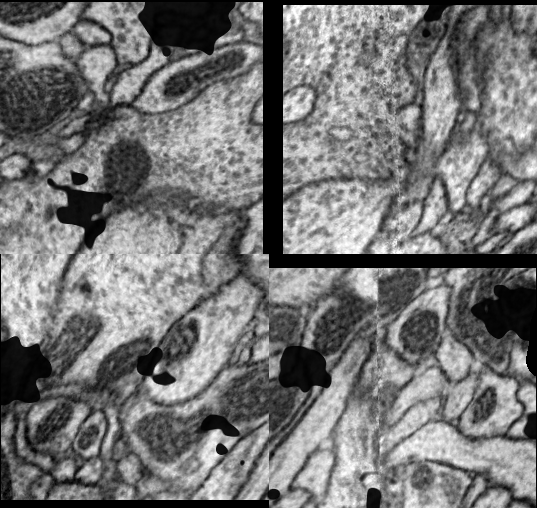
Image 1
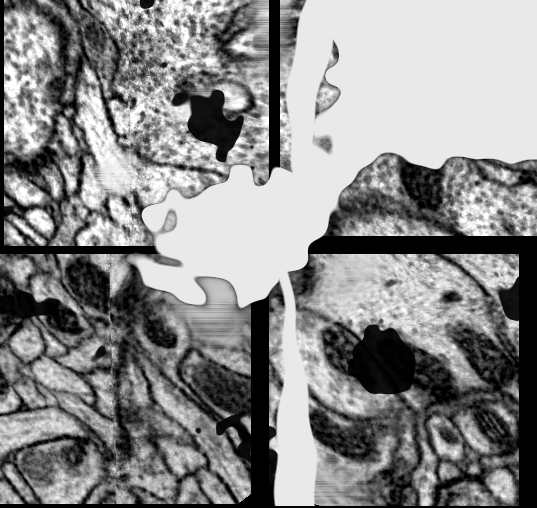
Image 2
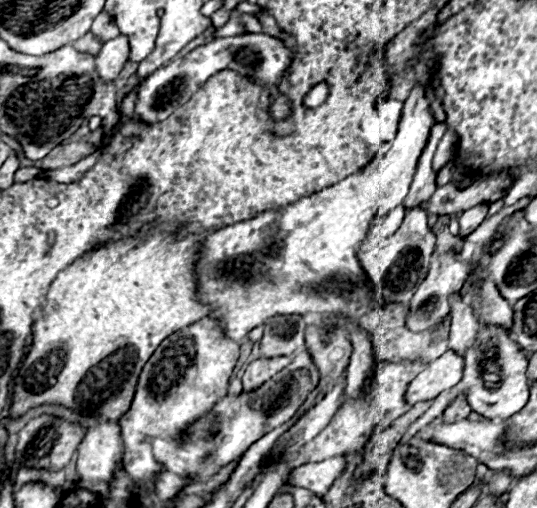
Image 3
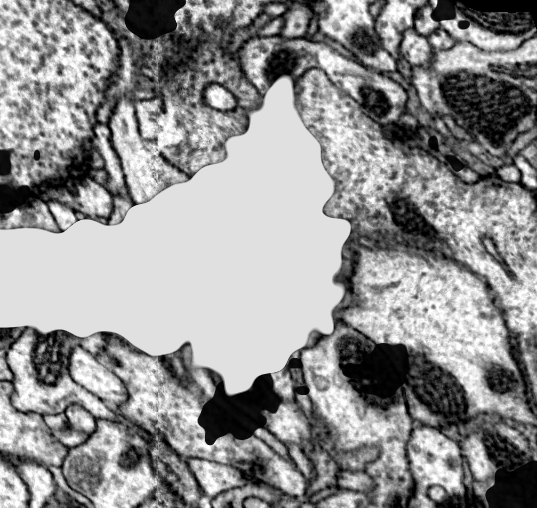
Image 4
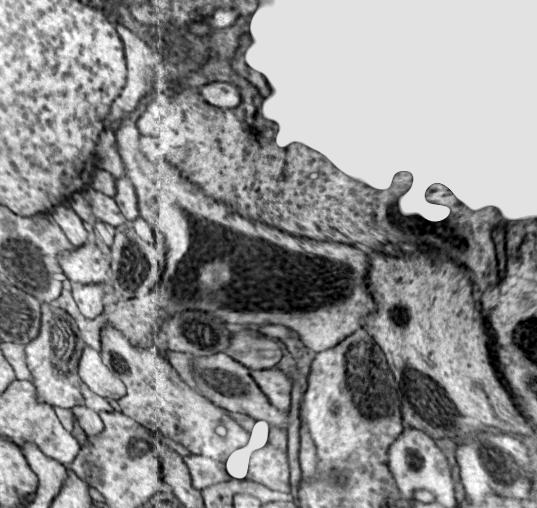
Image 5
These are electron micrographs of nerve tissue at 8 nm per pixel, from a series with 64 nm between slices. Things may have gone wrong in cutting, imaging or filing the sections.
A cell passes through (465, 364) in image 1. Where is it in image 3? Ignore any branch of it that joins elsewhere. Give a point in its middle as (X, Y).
(465, 329)

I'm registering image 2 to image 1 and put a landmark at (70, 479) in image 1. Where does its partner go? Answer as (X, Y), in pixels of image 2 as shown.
(468, 473)

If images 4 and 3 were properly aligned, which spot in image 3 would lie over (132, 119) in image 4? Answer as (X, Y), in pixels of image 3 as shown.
(404, 119)

